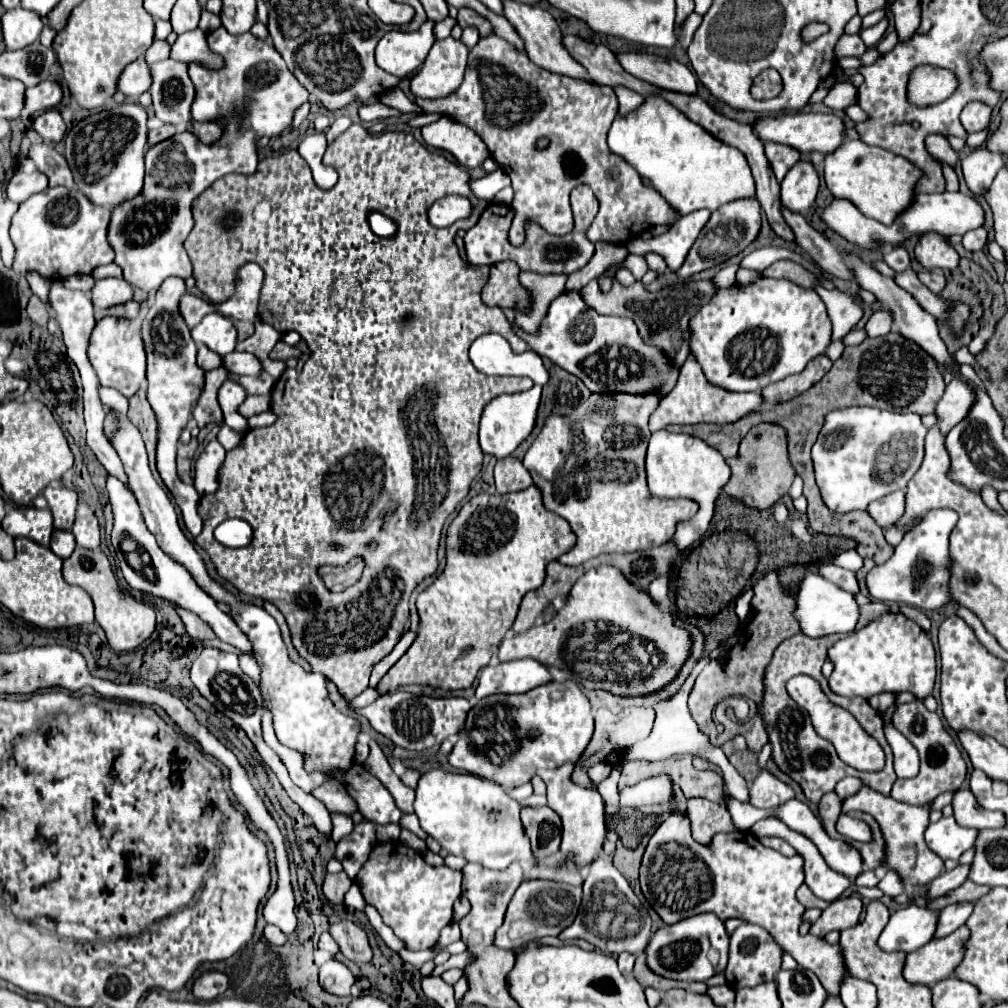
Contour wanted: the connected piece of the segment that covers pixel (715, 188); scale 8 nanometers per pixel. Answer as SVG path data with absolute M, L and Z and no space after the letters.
M646 97L644 105L632 115L616 117L608 131L608 147L634 167L642 179L650 179L652 187L678 215L696 209L716 211L724 203L756 197L746 157L736 147L724 145L704 127L690 121L662 97Z

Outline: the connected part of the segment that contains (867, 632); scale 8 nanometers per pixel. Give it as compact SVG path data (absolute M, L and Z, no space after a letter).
M886 613L870 621L864 629L854 631L850 637L840 639L828 651L828 659L834 665L829 686L842 697L872 697L870 685L876 685L876 693L900 693L908 691L918 701L932 695L936 679L936 655L930 637L912 621L900 613Z

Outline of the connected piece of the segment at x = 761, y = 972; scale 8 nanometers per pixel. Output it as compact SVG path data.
M742 923L732 935L730 935L730 953L728 953L728 967L726 967L726 981L730 987L756 987L764 981L772 981L776 973L780 971L780 955L782 949L776 945L772 935L756 927L752 923Z

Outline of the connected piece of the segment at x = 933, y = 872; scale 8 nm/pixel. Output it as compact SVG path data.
M862 787L856 795L844 799L842 813L848 813L850 809L870 813L878 821L884 837L884 867L898 873L906 887L928 885L942 873L944 861L940 861L940 857L936 857L936 853L932 853L924 843L924 829L928 827L930 809L926 809L924 805L902 805L892 797L884 797L882 793L876 793L868 787Z

